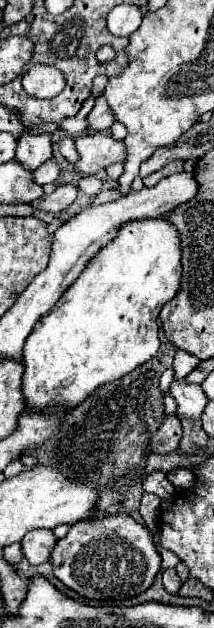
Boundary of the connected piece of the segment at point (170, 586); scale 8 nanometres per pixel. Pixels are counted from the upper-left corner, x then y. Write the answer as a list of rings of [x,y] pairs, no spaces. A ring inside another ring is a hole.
[[[175,568],[163,570],[163,586],[165,586],[167,592],[173,592],[173,594],[179,592],[179,588],[181,588],[181,580],[179,580]]]

